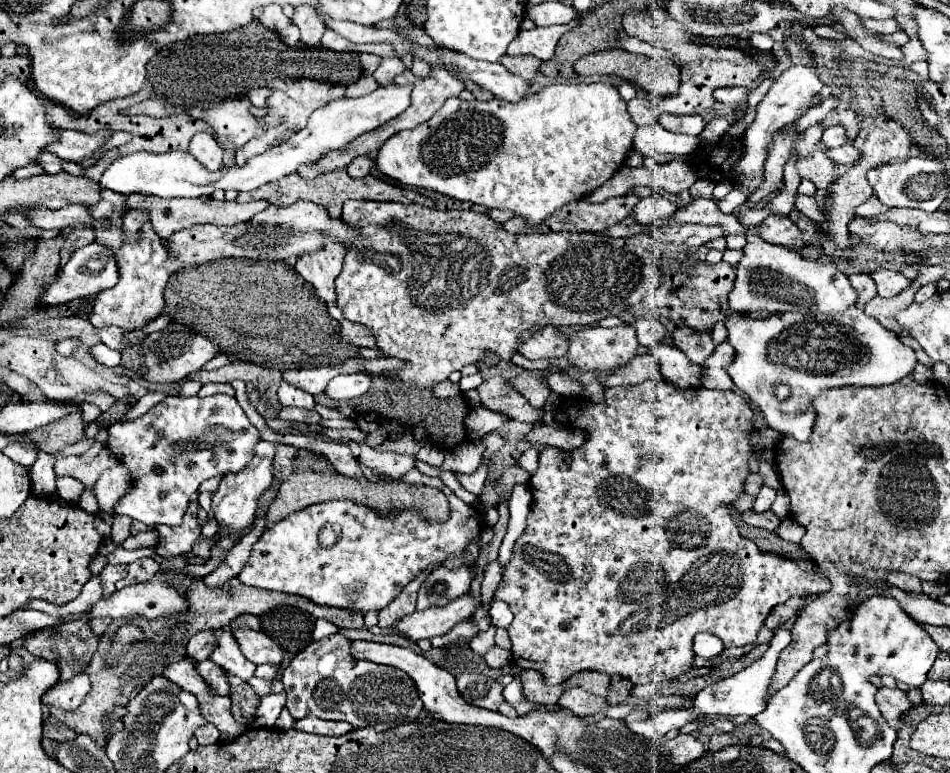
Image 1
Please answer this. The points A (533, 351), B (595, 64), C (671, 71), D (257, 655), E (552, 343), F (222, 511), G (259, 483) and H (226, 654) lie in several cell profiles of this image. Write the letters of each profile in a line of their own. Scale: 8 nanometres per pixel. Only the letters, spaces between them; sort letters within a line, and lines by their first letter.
A E
B C
D
F G
H

